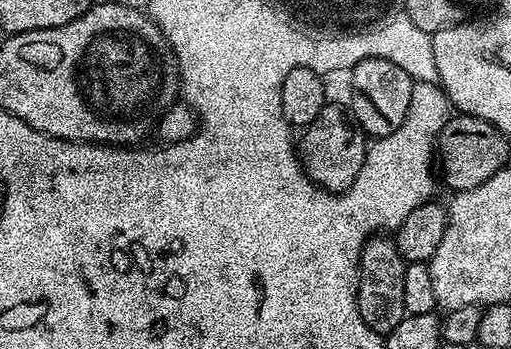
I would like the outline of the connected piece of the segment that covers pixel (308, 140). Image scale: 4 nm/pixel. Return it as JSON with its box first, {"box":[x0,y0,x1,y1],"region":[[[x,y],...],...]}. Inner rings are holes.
{"box":[298,103,369,193],"region":[[[334,103],[323,106],[321,115],[313,119],[313,123],[302,130],[303,141],[298,142],[299,160],[307,177],[314,185],[327,189],[331,193],[342,193],[357,179],[361,167],[365,163],[365,155],[369,148],[369,138],[356,123],[346,108]]]}

